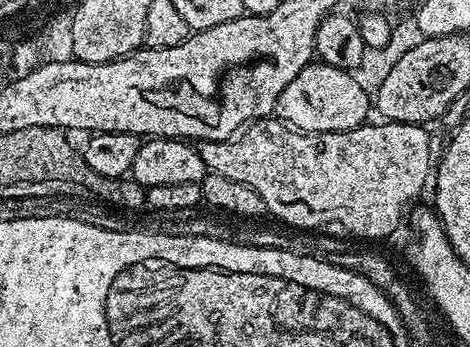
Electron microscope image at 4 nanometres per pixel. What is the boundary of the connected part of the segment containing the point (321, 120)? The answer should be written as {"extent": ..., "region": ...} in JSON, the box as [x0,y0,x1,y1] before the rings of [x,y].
{"extent":[274,61,372,134],"region":[[[324,61],[306,66],[298,73],[296,80],[292,80],[292,84],[288,84],[288,88],[284,88],[284,92],[280,92],[280,100],[276,100],[274,105],[274,114],[278,121],[302,131],[303,134],[355,130],[369,119],[366,118],[369,114],[372,114],[372,98],[369,93],[366,95],[365,88],[354,77],[355,75],[351,71],[332,68]]]}

